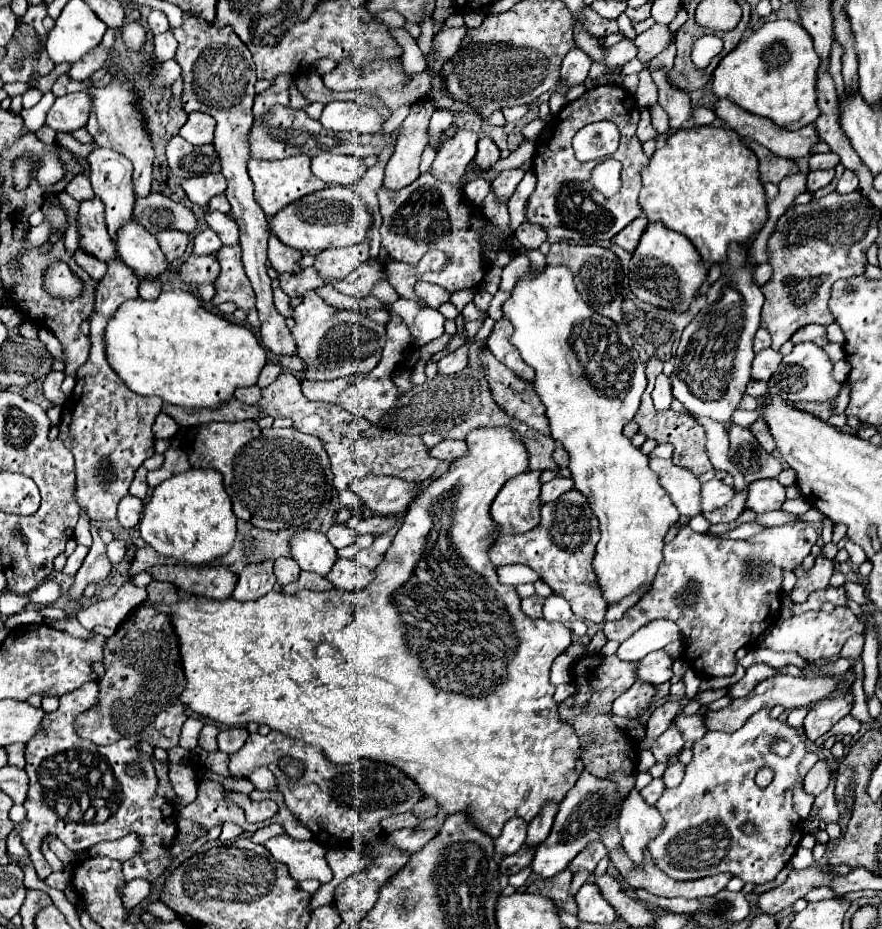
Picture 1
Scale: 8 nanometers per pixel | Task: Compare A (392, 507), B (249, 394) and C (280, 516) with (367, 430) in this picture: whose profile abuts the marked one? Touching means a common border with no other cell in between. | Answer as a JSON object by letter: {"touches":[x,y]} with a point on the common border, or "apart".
{"A":{"touches":[385,475]},"B":{"touches":[260,396]},"C":{"touches":[323,449]}}

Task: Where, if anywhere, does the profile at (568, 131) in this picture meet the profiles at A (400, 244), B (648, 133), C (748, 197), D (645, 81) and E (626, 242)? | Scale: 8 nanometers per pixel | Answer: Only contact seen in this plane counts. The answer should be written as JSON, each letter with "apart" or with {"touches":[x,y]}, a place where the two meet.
{"A":{"touches":[531,194]},"B":{"touches":[636,128]},"C":{"touches":[641,186]},"D":{"touches":[636,102]},"E":{"touches":[625,226]}}

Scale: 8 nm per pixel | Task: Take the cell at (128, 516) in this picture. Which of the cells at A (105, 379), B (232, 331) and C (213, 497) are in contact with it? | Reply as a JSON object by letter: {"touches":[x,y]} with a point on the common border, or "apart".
{"A":{"touches":[117,505]},"B":"apart","C":{"touches":[141,512]}}

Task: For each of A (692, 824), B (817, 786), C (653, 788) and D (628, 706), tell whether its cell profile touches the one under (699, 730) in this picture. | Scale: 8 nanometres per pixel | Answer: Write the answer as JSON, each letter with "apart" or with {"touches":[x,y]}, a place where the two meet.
{"A":{"touches":[700,739]},"B":"apart","C":"apart","D":"apart"}

